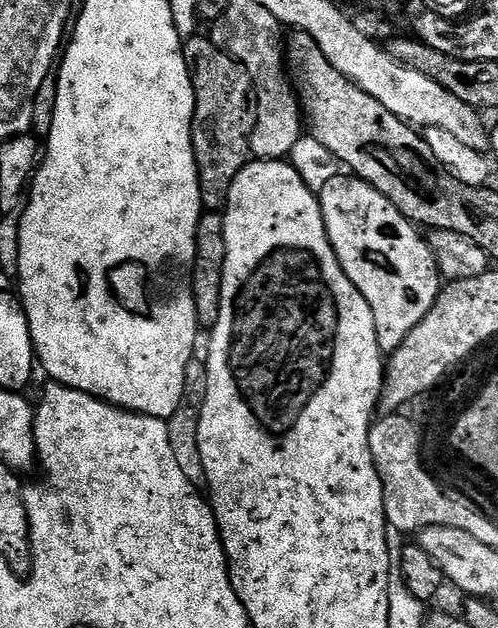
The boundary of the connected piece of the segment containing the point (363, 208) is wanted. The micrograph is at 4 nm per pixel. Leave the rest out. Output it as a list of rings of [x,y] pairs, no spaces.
[[[342,175],[327,182],[319,194],[321,214],[327,231],[327,239],[351,283],[367,299],[375,315],[375,335],[379,339],[382,354],[388,355],[400,347],[407,335],[431,311],[443,288],[443,278],[437,270],[437,260],[422,230],[408,221],[387,198],[375,191],[366,181],[352,175]]]

